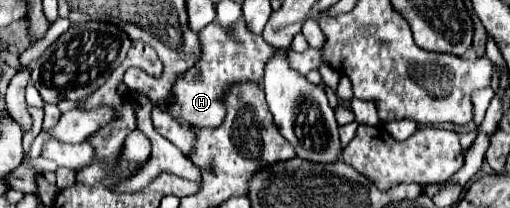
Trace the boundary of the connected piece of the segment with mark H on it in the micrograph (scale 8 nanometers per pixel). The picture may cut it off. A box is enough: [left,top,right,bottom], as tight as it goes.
[160,19,276,129]

